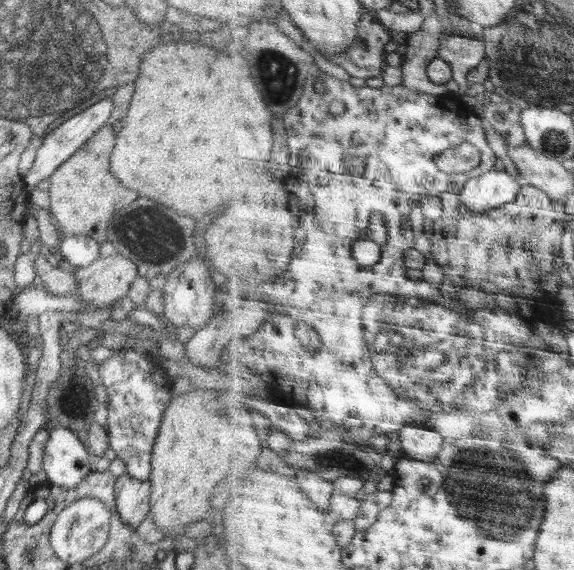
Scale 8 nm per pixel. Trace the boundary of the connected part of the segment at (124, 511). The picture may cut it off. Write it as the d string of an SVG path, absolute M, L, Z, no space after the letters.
M128 473L115 479L115 508L122 522L136 530L137 526L148 516L150 512L151 484L149 481L141 481L132 478Z

